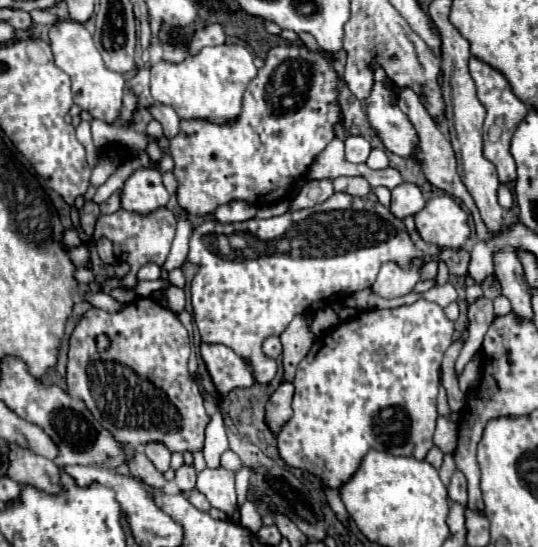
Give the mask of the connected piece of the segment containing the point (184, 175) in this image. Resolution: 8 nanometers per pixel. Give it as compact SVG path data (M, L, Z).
M275 46L269 50L265 66L257 78L247 86L243 98L243 112L237 122L213 126L201 120L181 120L181 132L171 138L169 154L175 162L173 174L179 182L177 202L189 216L213 214L217 206L231 200L245 200L261 206L287 198L293 184L307 174L315 156L335 138L333 126L339 124L337 106L337 74L321 52L305 46Z

